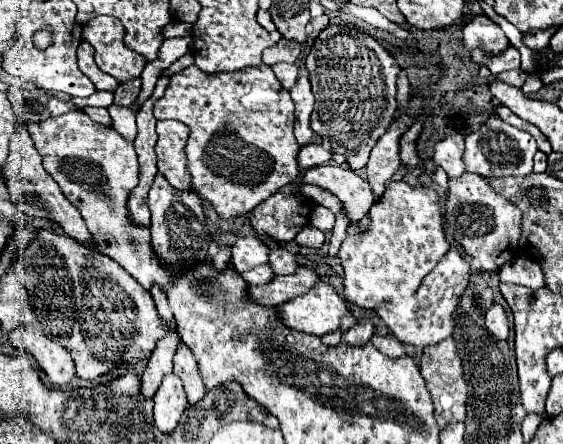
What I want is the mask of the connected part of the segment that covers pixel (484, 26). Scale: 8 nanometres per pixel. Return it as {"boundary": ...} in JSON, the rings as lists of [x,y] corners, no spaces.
{"boundary":[[[475,17],[463,27],[463,47],[473,51],[481,49],[491,55],[499,55],[509,47],[509,39],[489,17]]]}

